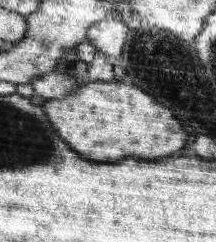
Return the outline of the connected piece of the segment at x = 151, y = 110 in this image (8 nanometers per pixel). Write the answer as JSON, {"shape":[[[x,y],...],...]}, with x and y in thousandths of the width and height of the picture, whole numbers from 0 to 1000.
{"shape":[[[431,335],[333,372],[292,405],[218,409],[194,442],[292,579],[329,579],[338,537],[338,620],[412,661],[495,669],[588,645],[699,661],[838,620],[866,587],[866,545],[838,537],[838,512],[792,455],[718,421],[713,401],[690,413],[690,388],[597,339]]]}

